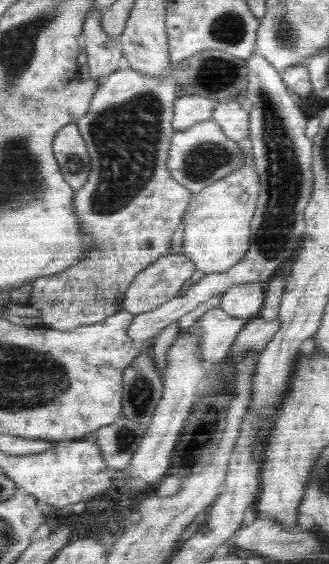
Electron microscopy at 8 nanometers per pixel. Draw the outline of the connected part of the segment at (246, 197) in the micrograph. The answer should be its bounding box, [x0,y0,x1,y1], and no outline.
[182,156,261,274]

